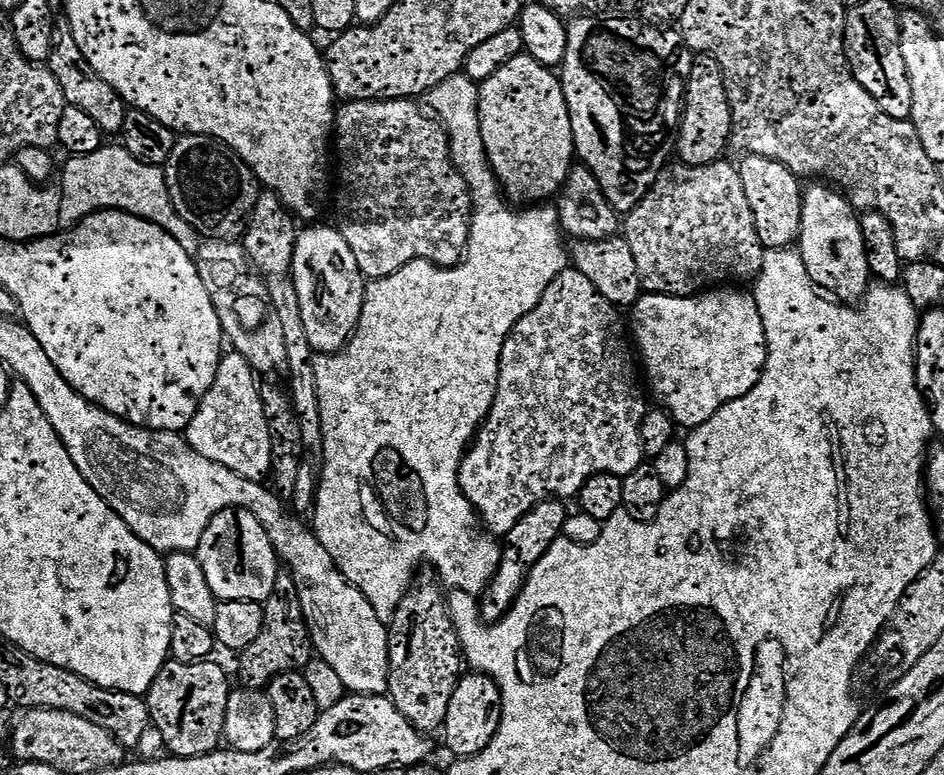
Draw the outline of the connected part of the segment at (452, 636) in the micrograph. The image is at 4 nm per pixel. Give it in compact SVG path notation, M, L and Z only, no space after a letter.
M415 588L395 605L392 619L387 625L387 695L392 705L415 728L419 728L421 733L429 734L435 728L437 731L444 723L449 694L462 672L462 653L455 625L439 592L434 588Z

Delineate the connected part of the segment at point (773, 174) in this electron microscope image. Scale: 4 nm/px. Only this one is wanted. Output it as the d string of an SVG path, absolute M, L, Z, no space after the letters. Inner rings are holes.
M745 155L738 164L740 189L748 203L756 240L764 250L784 250L800 235L801 181L786 166L770 158Z

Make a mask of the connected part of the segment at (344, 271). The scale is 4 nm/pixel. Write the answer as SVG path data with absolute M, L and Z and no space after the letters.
M316 226L305 227L308 229L301 236L299 233L293 243L292 262L298 264L290 265L290 277L296 287L296 304L300 307L300 328L304 331L305 342L313 348L313 353L331 354L340 351L347 343L360 320L362 277L354 254L339 230L335 226L312 227Z

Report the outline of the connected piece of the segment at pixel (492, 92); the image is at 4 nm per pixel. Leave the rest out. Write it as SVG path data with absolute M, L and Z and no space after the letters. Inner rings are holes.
M527 54L510 58L489 80L479 85L476 121L480 125L480 147L484 150L488 167L509 201L520 206L536 206L548 202L567 182L568 167L572 160L574 164L574 149L564 91L555 71L545 68Z

